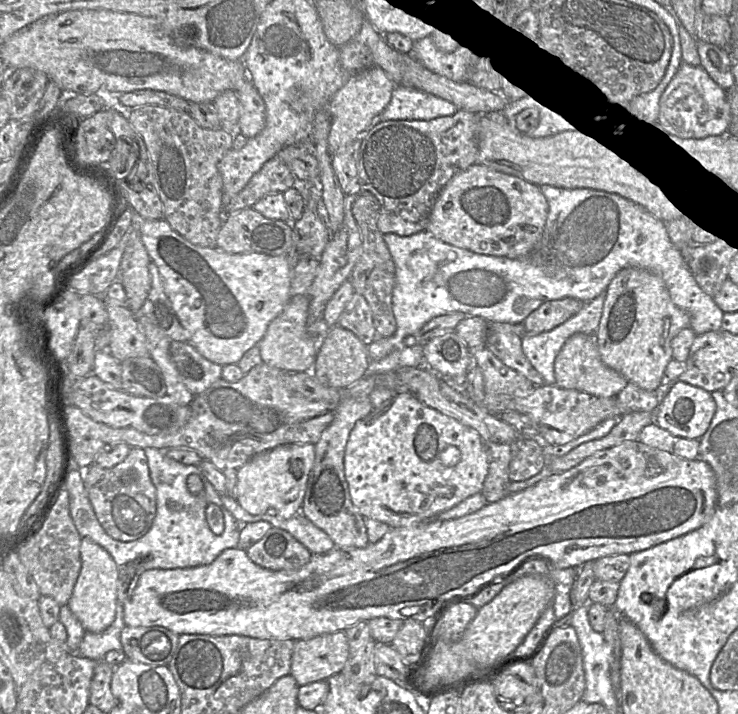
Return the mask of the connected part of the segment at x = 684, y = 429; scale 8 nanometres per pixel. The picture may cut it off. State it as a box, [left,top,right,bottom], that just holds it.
[654,382,716,440]

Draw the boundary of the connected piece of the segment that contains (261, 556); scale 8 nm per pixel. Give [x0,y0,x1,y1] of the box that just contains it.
[246,527,312,571]

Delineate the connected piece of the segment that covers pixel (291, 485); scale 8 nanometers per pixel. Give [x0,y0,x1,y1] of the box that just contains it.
[235,443,314,519]

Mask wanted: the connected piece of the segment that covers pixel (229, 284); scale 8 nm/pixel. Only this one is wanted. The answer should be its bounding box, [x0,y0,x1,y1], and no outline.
[132,210,291,366]

